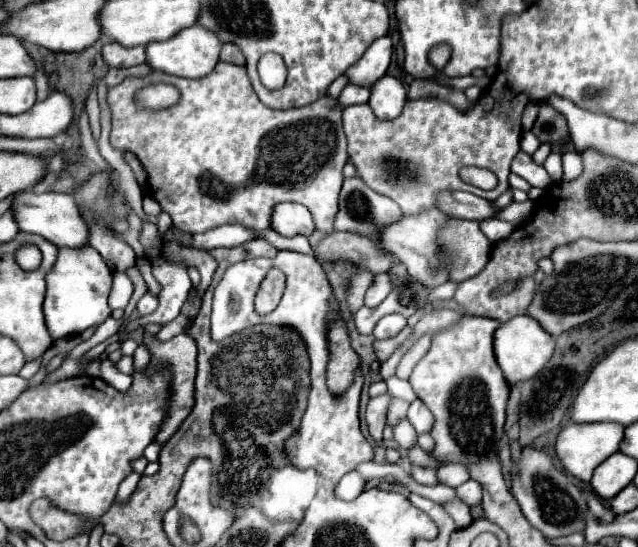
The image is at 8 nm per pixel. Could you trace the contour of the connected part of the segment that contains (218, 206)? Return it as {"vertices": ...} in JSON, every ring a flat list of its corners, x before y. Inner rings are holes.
{"vertices":[[219,61,207,77,193,81,161,71,151,71,143,79,127,79,109,89,107,103,113,111,111,145,139,157,149,173,149,193,173,219,171,231,165,233,165,243,183,245,173,229,195,235,227,223,239,223,253,233,261,233,265,231,265,221,271,221,273,207,281,201,303,203,313,213,315,229,333,231,337,199,343,185,341,171,347,163,347,139,341,127,343,107,337,99,325,95,295,111,273,111,255,95,245,67],[153,83,175,85,181,91,181,101,165,111,147,113,135,103,135,95]]}

